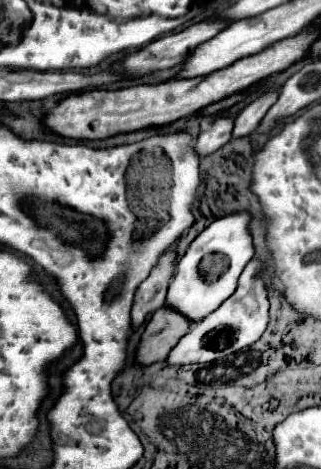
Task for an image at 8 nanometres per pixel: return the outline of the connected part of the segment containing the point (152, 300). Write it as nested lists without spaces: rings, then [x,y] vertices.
[[[175,248],[163,254],[159,266],[137,288],[135,304],[133,304],[133,310],[131,310],[131,318],[133,318],[135,328],[143,324],[143,320],[149,312],[155,312],[157,308],[161,308],[165,304],[167,286],[169,286],[169,280],[173,276],[173,272],[175,272],[173,262],[175,262]]]

